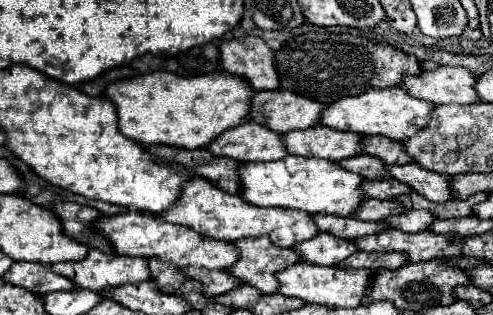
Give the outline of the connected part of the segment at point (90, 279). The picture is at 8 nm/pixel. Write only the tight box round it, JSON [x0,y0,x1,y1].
[51,248,151,292]

